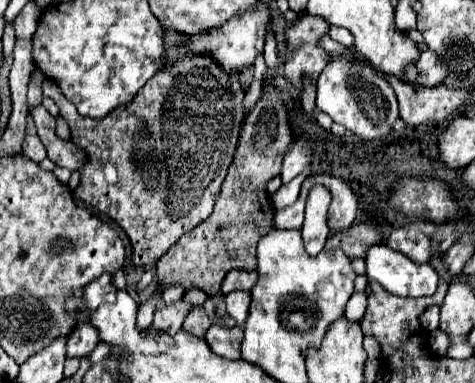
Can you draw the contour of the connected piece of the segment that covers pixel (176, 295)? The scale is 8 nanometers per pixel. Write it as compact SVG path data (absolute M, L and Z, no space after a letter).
M168 286L164 292L162 292L162 298L164 298L164 302L166 304L172 304L172 302L176 302L176 300L180 300L182 296L184 296L184 288L182 286Z

